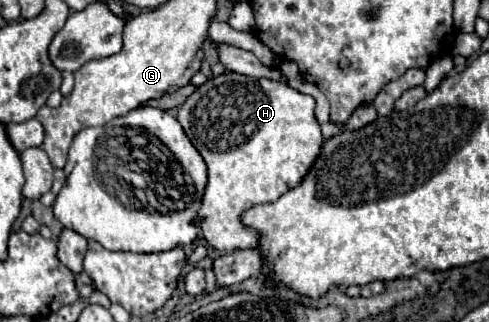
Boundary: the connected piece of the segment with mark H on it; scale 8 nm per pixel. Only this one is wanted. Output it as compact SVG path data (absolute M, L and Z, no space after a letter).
M223 73L211 77L207 83L195 89L195 93L179 107L177 121L185 129L191 143L197 147L209 169L209 183L203 195L203 205L199 209L201 237L219 251L235 251L257 247L259 231L245 227L241 223L243 211L279 199L285 191L297 187L317 161L325 137L321 135L321 125L315 119L315 99L311 95L299 93L287 83L271 79L255 79L239 73Z

